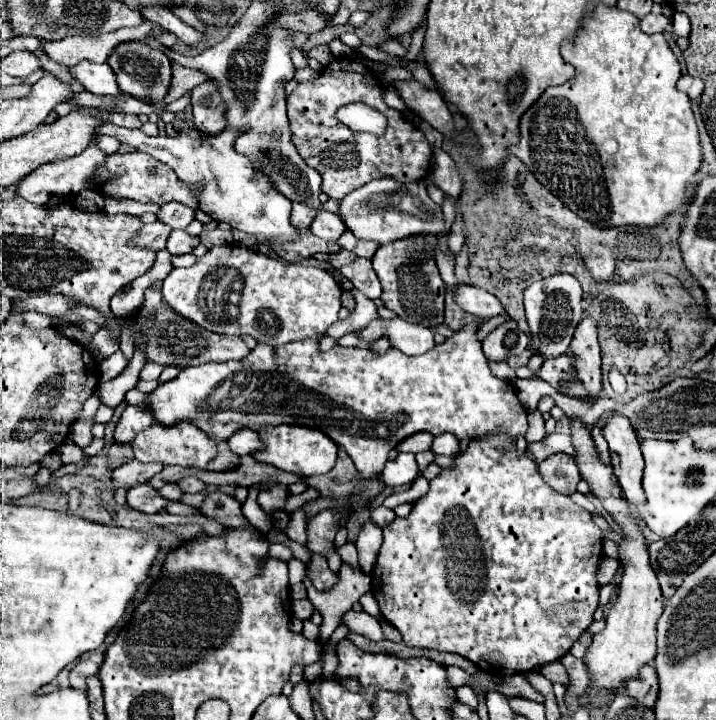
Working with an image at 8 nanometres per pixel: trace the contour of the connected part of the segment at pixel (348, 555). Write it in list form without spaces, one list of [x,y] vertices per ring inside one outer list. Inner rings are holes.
[[[347,542],[347,544],[345,544],[343,548],[339,548],[337,552],[339,552],[339,556],[341,556],[341,560],[343,560],[345,564],[349,564],[349,566],[353,566],[353,568],[359,568],[357,550],[355,550],[355,546],[353,546],[351,542]]]

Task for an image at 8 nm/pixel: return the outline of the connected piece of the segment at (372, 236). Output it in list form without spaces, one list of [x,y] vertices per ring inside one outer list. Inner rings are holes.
[[[393,178],[371,180],[369,184],[353,190],[341,200],[339,214],[349,230],[365,240],[375,240],[379,244],[395,242],[397,238],[407,238],[415,234],[435,234],[441,236],[445,232],[443,210],[435,204],[425,190],[423,182],[405,184]]]

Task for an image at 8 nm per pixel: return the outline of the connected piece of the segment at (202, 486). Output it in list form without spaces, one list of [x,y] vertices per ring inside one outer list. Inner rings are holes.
[[[187,476],[187,478],[179,480],[179,486],[181,486],[185,492],[189,492],[189,494],[197,494],[197,492],[205,492],[205,490],[207,490],[207,484],[201,482],[201,480],[195,478],[195,476]]]

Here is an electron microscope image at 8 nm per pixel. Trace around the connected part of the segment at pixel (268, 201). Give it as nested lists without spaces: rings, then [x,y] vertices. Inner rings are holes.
[[[105,122],[97,126],[97,136],[109,134],[115,136],[119,142],[127,142],[133,148],[151,154],[153,158],[169,164],[177,176],[189,186],[201,186],[199,206],[205,210],[213,220],[227,222],[231,228],[253,234],[263,240],[295,240],[307,234],[309,230],[299,230],[291,224],[291,202],[269,186],[267,178],[257,172],[251,162],[233,150],[233,130],[225,128],[217,136],[201,136],[201,132],[193,124],[185,124],[183,134],[171,136],[145,136],[141,130],[127,130],[115,124]]]

